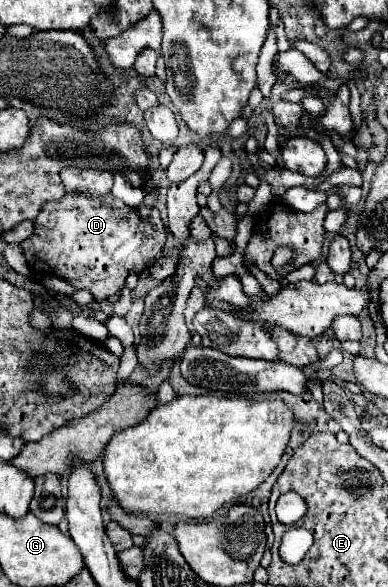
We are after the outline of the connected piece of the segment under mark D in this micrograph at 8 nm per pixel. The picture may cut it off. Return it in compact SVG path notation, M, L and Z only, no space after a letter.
M66 167L66 171L60 173L62 183L66 187L66 195L60 201L44 203L42 211L34 219L34 233L32 237L24 239L20 243L24 257L28 261L28 267L36 275L54 275L64 281L68 281L74 289L88 289L96 301L106 301L112 295L116 295L130 273L140 275L154 259L158 259L164 251L166 241L166 229L160 219L158 209L152 209L152 213L144 219L138 209L128 207L120 199L112 197L112 173L110 171L92 171L92 169L78 169L78 167Z

